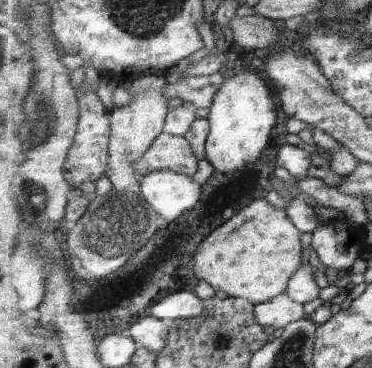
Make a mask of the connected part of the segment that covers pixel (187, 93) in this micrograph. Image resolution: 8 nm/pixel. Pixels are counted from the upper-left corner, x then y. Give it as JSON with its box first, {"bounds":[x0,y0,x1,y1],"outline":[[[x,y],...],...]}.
{"bounds":[165,73,228,109],"outline":[[[228,73],[211,75],[194,75],[166,84],[165,97],[180,98],[183,102],[192,103],[196,108],[209,109],[214,103],[217,91],[224,84]]]}

